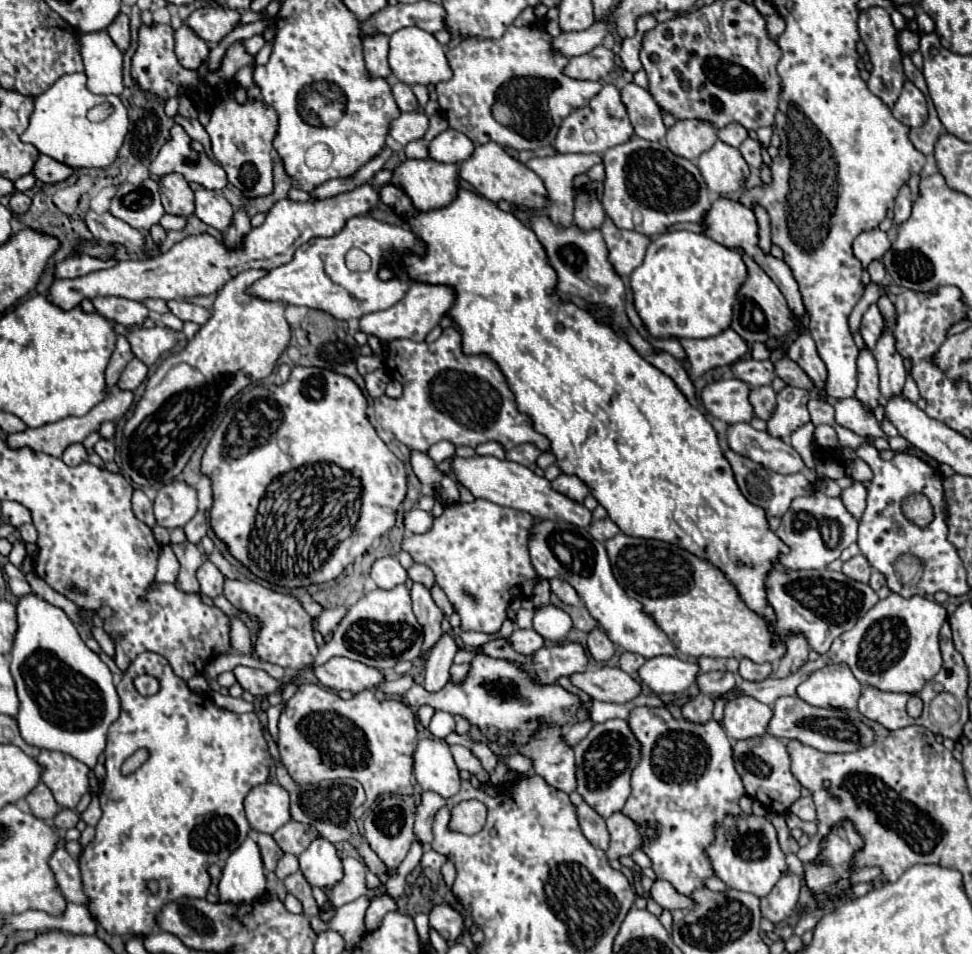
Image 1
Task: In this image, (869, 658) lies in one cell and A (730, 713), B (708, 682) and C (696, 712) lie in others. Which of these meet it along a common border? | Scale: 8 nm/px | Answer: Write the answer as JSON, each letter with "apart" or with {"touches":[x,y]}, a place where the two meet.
{"A":{"touches":[743,695]},"B":{"touches":[730,689]},"C":{"touches":[713,707]}}

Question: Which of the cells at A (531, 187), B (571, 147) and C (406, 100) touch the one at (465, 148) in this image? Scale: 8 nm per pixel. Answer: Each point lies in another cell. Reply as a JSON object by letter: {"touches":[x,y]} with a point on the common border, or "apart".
{"A":{"touches":[468,157]},"B":"apart","C":"apart"}

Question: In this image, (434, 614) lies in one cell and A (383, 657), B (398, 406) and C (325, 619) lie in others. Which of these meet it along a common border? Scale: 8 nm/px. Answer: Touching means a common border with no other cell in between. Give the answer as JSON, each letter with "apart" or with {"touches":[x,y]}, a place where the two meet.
{"A":{"touches":[419,625]},"B":"apart","C":"apart"}

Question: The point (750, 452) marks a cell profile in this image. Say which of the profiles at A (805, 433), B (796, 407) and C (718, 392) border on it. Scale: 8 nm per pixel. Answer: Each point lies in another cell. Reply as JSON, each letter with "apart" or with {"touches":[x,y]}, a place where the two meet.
{"A":{"touches":[799,455]},"B":{"touches":[775,437]},"C":{"touches":[740,422]}}

